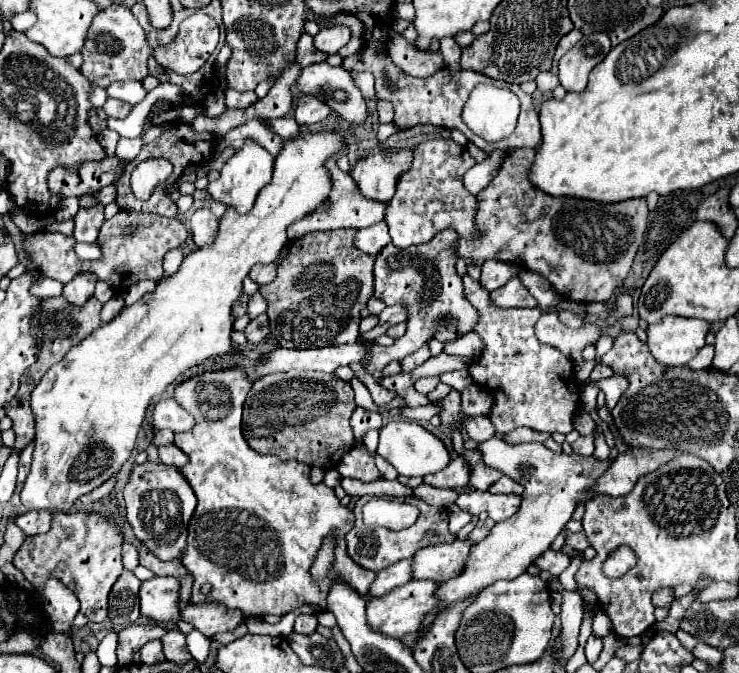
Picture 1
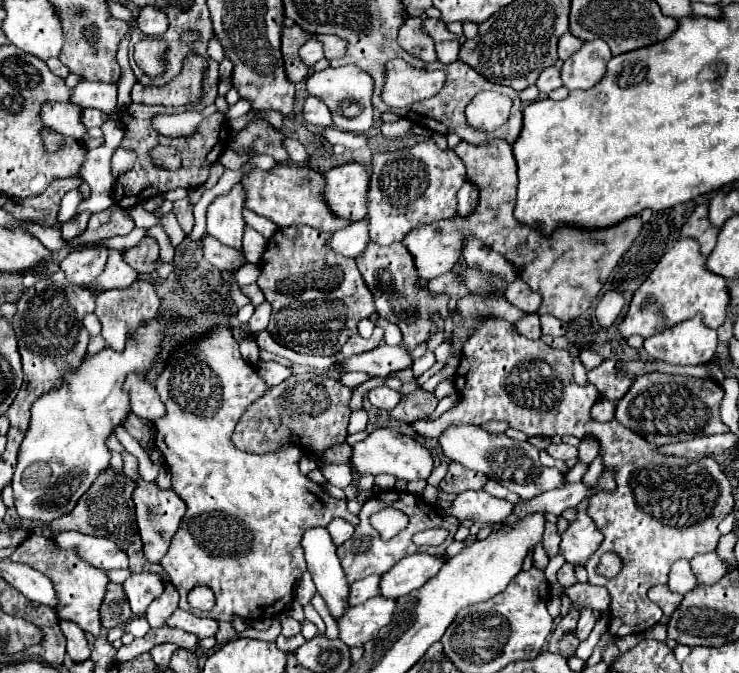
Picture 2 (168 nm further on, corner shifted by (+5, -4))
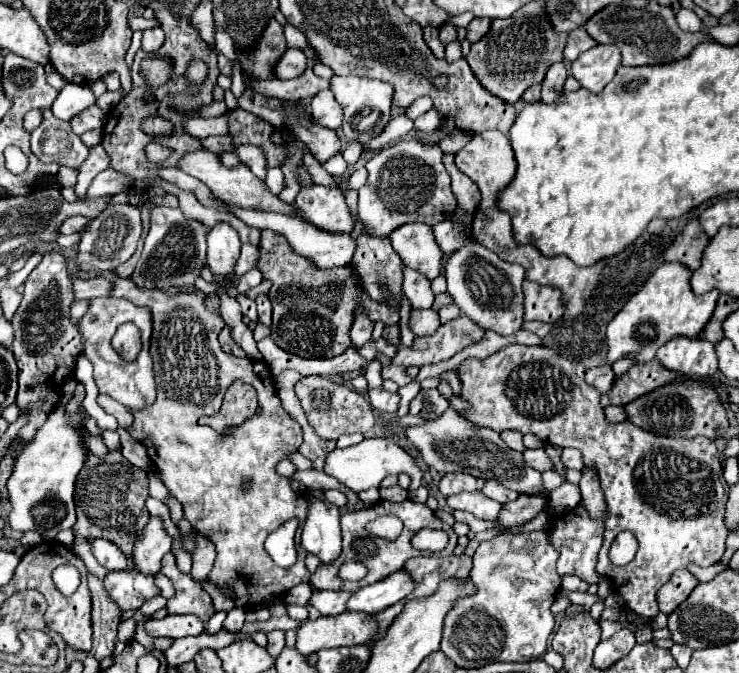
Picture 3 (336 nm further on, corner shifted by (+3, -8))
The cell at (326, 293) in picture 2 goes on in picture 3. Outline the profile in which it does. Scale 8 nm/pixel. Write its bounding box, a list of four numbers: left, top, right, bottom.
[257,230,399,358]

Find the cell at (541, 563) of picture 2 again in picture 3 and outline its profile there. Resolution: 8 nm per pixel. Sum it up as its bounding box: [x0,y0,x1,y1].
[499,496,547,528]

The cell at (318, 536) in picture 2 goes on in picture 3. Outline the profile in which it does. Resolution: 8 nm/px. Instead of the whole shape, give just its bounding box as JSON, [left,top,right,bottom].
[301,490,341,564]

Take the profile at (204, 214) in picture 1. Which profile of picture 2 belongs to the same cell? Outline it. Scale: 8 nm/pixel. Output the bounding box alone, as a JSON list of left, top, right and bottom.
[203,236,245,272]

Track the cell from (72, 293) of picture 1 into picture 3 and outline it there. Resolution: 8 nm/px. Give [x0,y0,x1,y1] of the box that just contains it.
[75,204,141,272]

